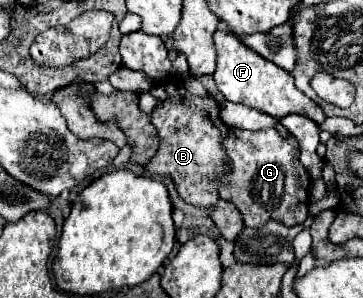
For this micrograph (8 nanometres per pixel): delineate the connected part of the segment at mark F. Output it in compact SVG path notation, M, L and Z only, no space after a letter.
M221 26L215 32L215 46L217 46L217 70L213 74L213 80L217 84L217 90L229 102L245 104L249 108L255 108L275 118L281 118L287 114L303 114L317 124L325 120L323 110L317 104L313 104L309 96L305 96L301 90L295 88L293 76L289 72L281 70L273 62L267 62L257 52L247 48L237 36L229 32L229 28Z

